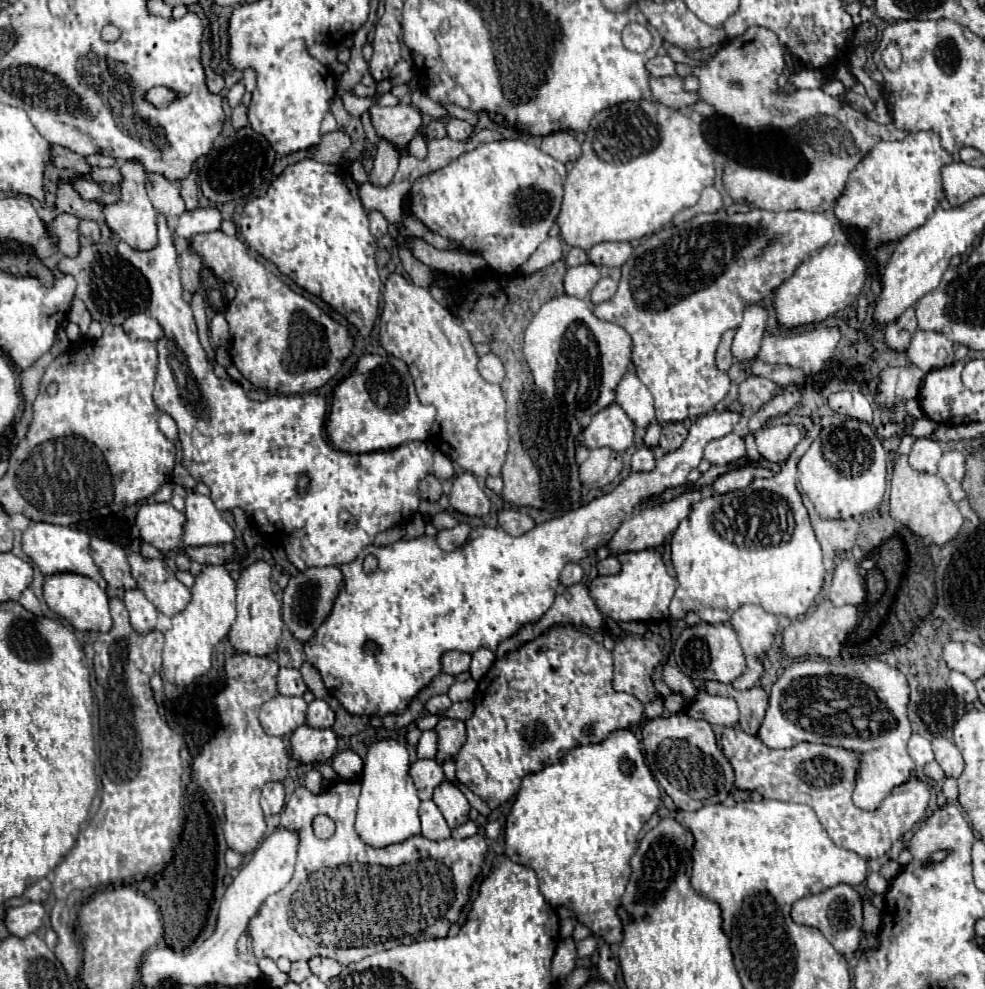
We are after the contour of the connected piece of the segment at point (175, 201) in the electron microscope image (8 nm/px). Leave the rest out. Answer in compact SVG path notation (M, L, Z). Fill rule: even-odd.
M148 172L148 196L154 208L164 216L180 216L186 210L178 192L178 182L168 180L162 174Z

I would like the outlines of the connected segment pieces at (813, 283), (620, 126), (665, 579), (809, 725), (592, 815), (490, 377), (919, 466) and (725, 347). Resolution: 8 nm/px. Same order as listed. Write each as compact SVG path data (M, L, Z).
M834 244L834 246L824 246L816 254L804 260L788 278L782 282L774 294L774 310L776 310L776 320L778 326L784 330L802 326L802 324L814 324L822 322L828 316L836 314L838 310L848 308L860 294L864 286L864 276L866 276L866 264L860 258L860 254L854 254L852 246L844 244Z
M622 102L594 116L582 156L568 172L564 182L564 200L556 224L560 238L568 246L578 246L588 252L600 242L630 242L668 226L680 210L694 206L700 192L714 182L714 160L702 130L686 114L666 108L658 102Z
M646 548L640 552L618 554L620 572L616 576L596 576L588 590L598 610L614 622L656 622L670 616L668 606L678 588L678 580L667 572L658 550Z
M892 650L873 656L853 657L852 664L840 664L834 660L818 660L817 656L795 659L784 670L784 674L774 682L770 692L770 708L766 718L760 724L758 738L768 748L792 748L798 742L828 744L834 748L846 748L858 754L858 772L852 800L862 810L876 810L892 790L910 778L918 776L918 768L906 752L910 738L910 720L908 720L908 680L890 664Z
M616 730L604 742L580 746L556 764L522 780L506 820L506 856L530 866L538 874L540 892L554 908L566 906L580 924L592 930L592 934L608 944L618 944L622 940L622 922L616 908L632 874L630 858L638 848L638 832L656 812L658 804L660 788L644 762L638 738L630 730Z
M492 352L480 358L478 372L490 384L500 384L504 380L504 366L502 366L500 358L496 358L496 354L492 354Z
M920 438L914 442L910 452L910 466L918 472L936 474L938 460L942 458L942 448L932 438Z
M734 330L724 332L724 334L722 334L722 340L720 340L720 344L718 344L718 352L716 352L716 366L718 366L720 370L724 370L724 372L726 372L726 370L732 366L732 362L734 362L732 352L730 352L732 338L734 338Z

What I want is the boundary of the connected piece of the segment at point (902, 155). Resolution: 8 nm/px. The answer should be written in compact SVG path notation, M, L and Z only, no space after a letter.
M932 130L908 134L904 140L892 140L892 142L880 140L852 170L844 192L836 200L834 216L842 228L848 226L858 228L866 238L866 248L876 248L880 244L896 242L904 238L910 230L920 228L928 220L928 216L936 210L936 206L944 198L940 170L950 162L954 162L954 156L942 148L940 136Z

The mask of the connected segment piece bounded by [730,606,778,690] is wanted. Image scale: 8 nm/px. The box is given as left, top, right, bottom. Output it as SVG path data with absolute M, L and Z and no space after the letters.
M740 606L730 624L734 626L740 646L746 656L746 672L734 682L736 690L756 686L764 672L762 656L772 648L778 634L778 618L760 606Z

